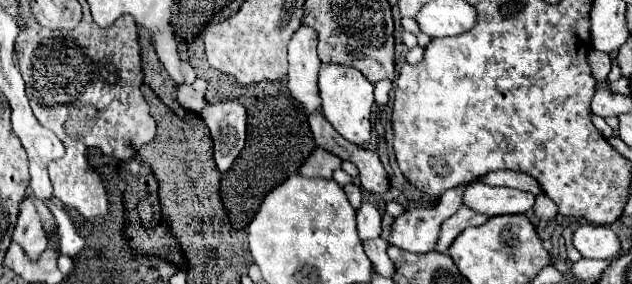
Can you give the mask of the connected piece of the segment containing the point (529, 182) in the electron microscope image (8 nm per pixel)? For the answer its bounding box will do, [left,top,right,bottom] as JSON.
[481,171,541,195]

